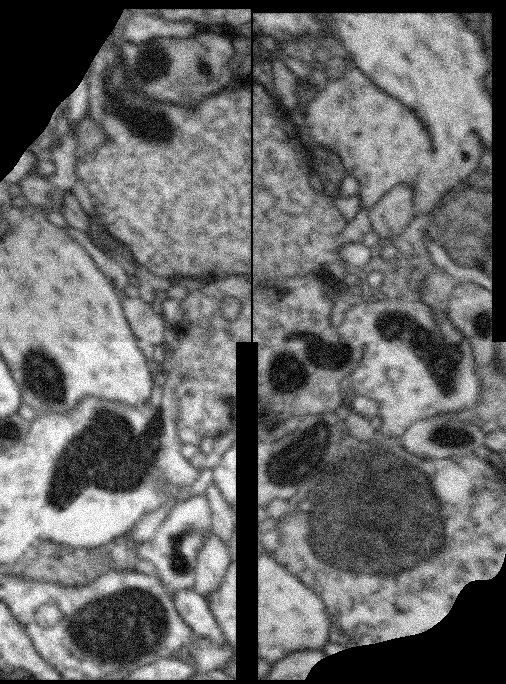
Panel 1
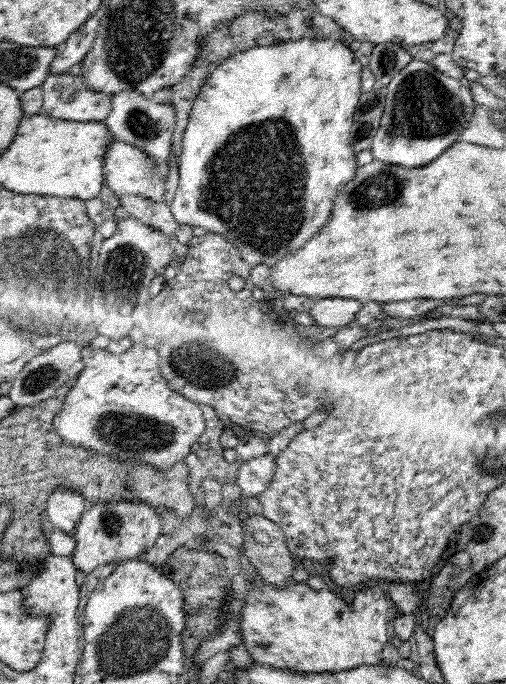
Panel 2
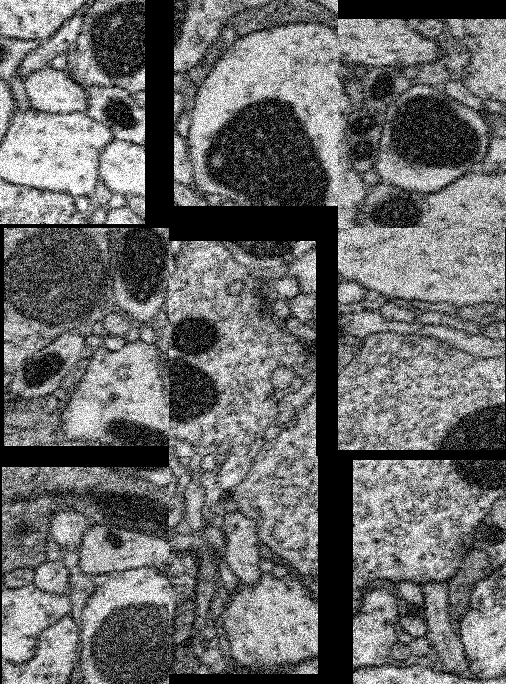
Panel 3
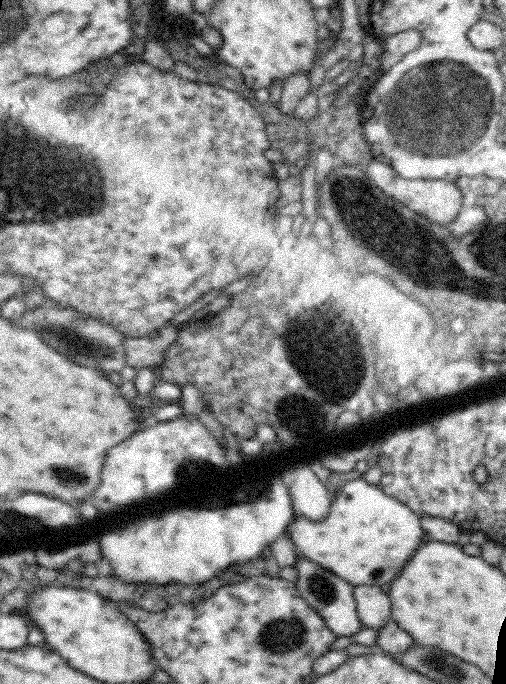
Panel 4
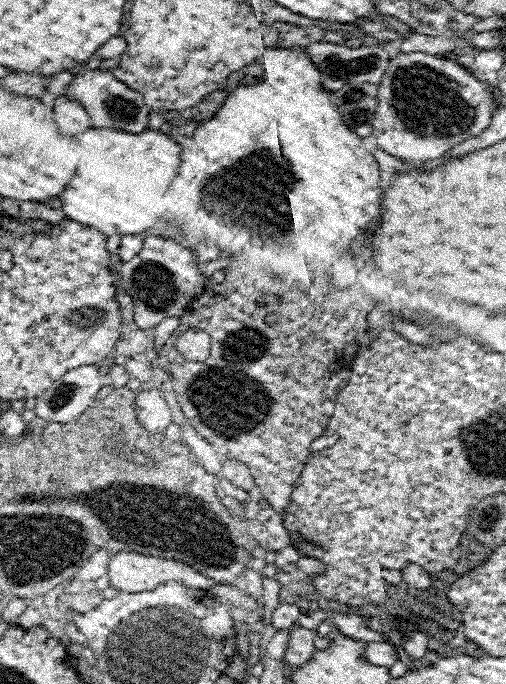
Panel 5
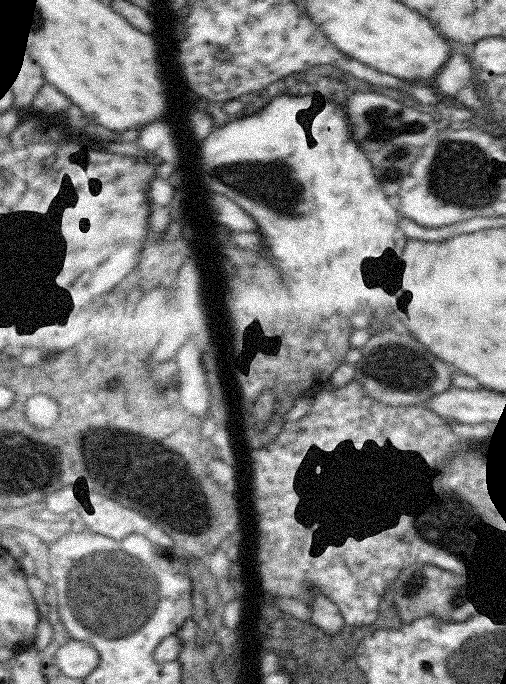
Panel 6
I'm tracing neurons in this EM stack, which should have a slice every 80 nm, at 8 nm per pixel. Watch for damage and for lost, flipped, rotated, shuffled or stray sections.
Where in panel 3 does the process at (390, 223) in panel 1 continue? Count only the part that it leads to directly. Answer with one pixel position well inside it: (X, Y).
(242, 553)

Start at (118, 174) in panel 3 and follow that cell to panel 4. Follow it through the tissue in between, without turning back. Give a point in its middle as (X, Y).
(310, 497)

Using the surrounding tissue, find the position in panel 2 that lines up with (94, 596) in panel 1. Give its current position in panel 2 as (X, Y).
(171, 31)

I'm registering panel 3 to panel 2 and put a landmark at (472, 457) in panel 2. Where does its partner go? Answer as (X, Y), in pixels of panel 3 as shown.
(465, 468)

